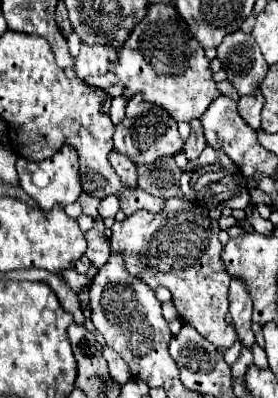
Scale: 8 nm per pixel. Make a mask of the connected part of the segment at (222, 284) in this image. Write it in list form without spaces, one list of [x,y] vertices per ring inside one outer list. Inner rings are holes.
[[[169,199],[165,211],[171,211],[169,217],[137,211],[125,221],[115,223],[111,227],[111,253],[123,255],[129,275],[139,277],[151,289],[157,289],[159,285],[167,287],[173,293],[173,305],[183,321],[195,327],[219,349],[229,349],[235,343],[237,333],[225,323],[231,275],[225,271],[225,263],[221,261],[223,245],[217,239],[219,225],[209,217],[205,207],[187,199]]]

